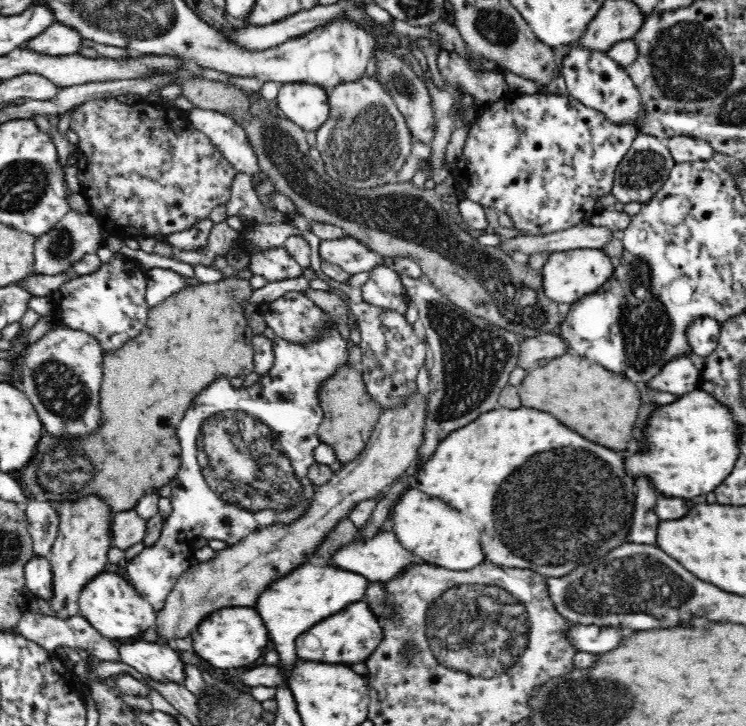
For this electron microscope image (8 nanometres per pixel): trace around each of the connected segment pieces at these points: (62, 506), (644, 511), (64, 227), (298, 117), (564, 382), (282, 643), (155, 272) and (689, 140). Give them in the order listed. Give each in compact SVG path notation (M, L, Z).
M96 493L80 497L78 500L58 501L55 513L59 520L58 532L50 550L52 585L54 596L49 604L58 616L70 618L79 614L79 598L85 584L94 580L95 576L105 572L104 566L108 562L108 550L112 548L112 507Z
M638 480L638 494L636 494L636 504L634 504L634 514L632 514L632 526L628 534L627 542L638 542L638 544L654 544L656 540L656 528L658 528L658 518L654 516L654 502L656 494L650 486L648 480Z
M71 210L47 234L40 235L34 245L34 270L31 274L40 276L56 276L68 270L74 262L82 260L86 254L96 257L98 248L106 246L106 241L100 235L101 225L88 214L81 214Z
M310 83L279 85L277 106L281 114L304 130L316 130L329 117L328 89Z
M571 351L550 360L546 366L530 370L520 384L518 394L522 406L550 412L562 420L562 424L596 444L612 450L626 450L632 440L632 428L640 406L640 392L636 386L614 372L606 372L600 364L572 356Z
M313 561L296 567L266 588L266 594L262 594L258 598L254 608L260 610L260 616L270 632L274 648L280 656L280 666L286 672L284 679L290 679L292 670L296 668L294 666L298 660L296 638L302 632L310 630L314 624L338 614L354 601L362 601L369 584L370 581L361 574L350 572L330 563Z
M155 267L145 270L145 273L148 282L145 299L151 308L188 287L186 277L176 270Z
M672 136L665 140L676 163L713 159L715 151L710 143L688 136Z

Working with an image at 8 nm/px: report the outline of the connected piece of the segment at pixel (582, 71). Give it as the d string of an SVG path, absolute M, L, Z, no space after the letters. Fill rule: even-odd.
M583 46L572 48L562 60L562 74L569 94L582 104L602 112L616 124L631 124L638 127L638 118L644 116L644 105L640 101L640 91L625 71L625 67L616 64L607 57L606 52L590 50Z

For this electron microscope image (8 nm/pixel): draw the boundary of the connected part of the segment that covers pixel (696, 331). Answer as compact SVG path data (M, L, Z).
M698 318L688 326L686 339L692 352L702 358L712 354L719 343L721 323L713 318Z

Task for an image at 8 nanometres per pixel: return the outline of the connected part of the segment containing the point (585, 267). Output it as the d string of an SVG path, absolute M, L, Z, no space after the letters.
M577 248L564 252L538 252L528 254L528 266L543 273L543 289L545 294L556 303L572 305L584 296L593 294L612 276L613 261L603 249Z

